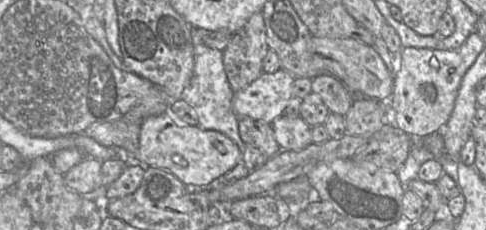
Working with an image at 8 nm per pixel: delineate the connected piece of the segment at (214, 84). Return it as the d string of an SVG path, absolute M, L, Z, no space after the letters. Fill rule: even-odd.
M191 27L191 39L194 46L193 75L180 99L194 108L198 115L198 127L202 130L218 131L230 138L241 150L246 144L242 141L238 130L238 116L232 106L233 95L228 82L224 64L223 51L207 47L200 37L197 28Z

